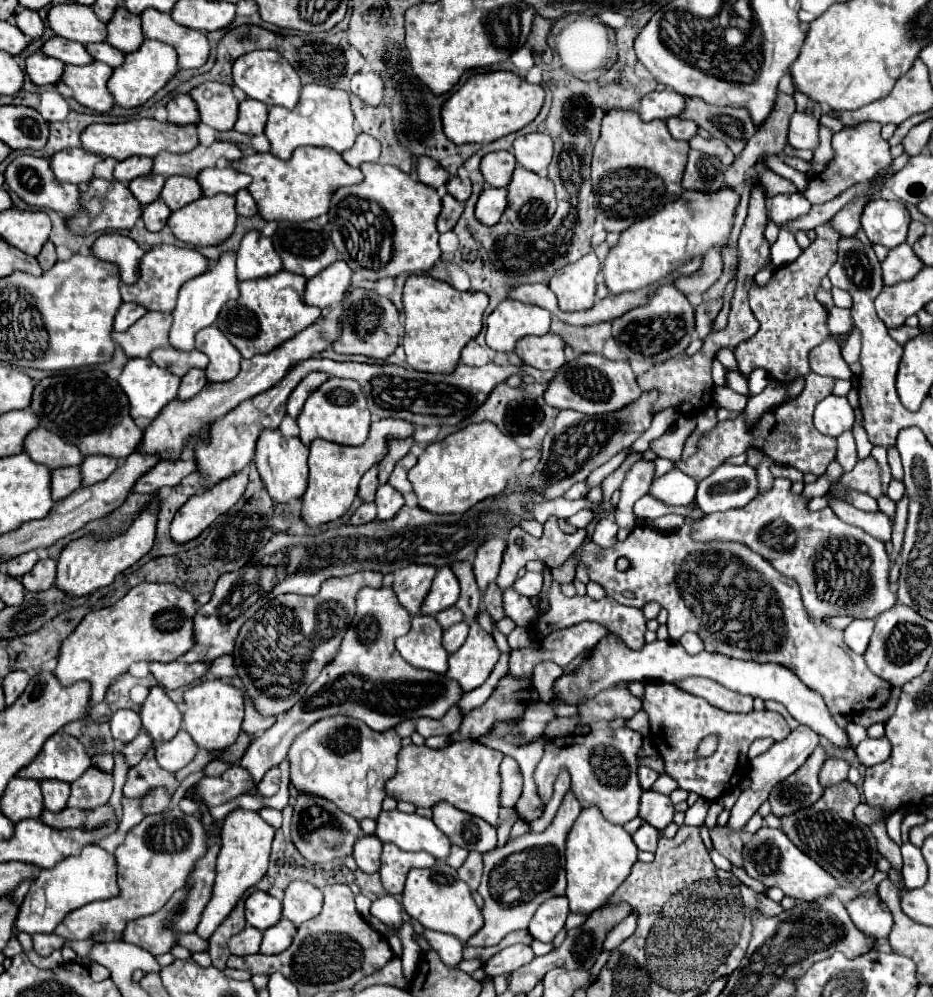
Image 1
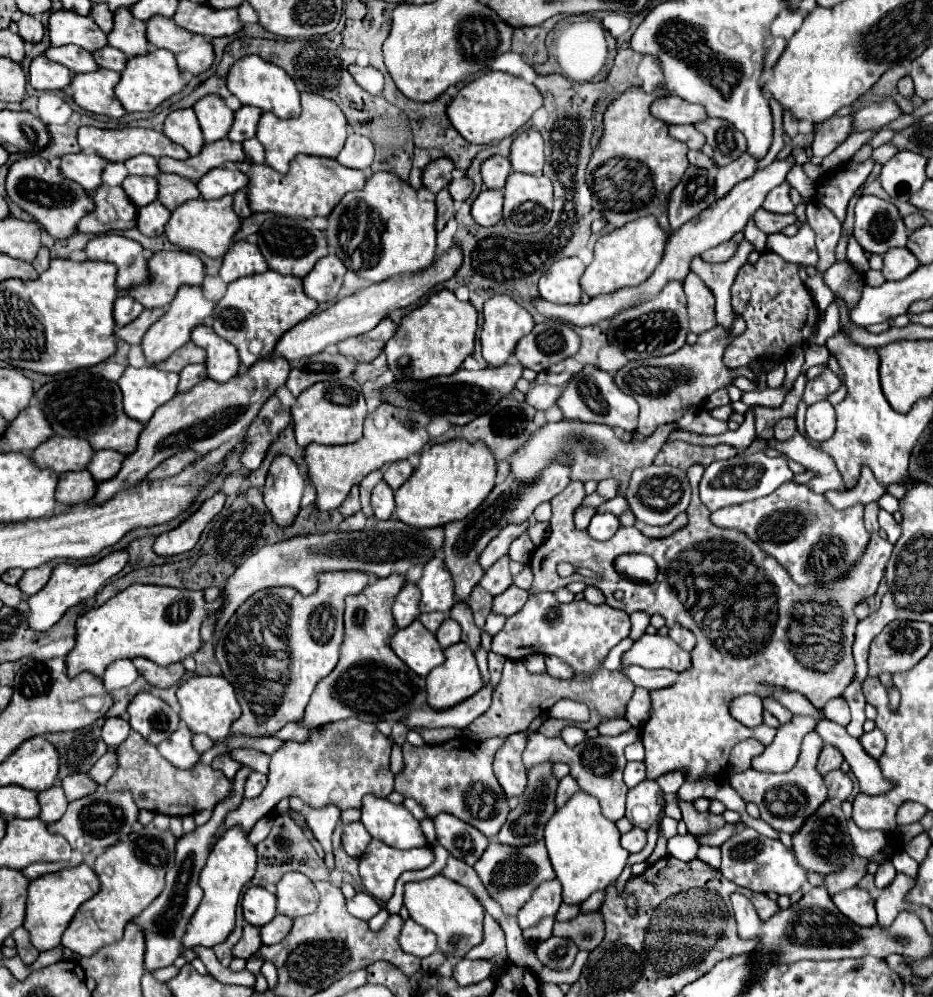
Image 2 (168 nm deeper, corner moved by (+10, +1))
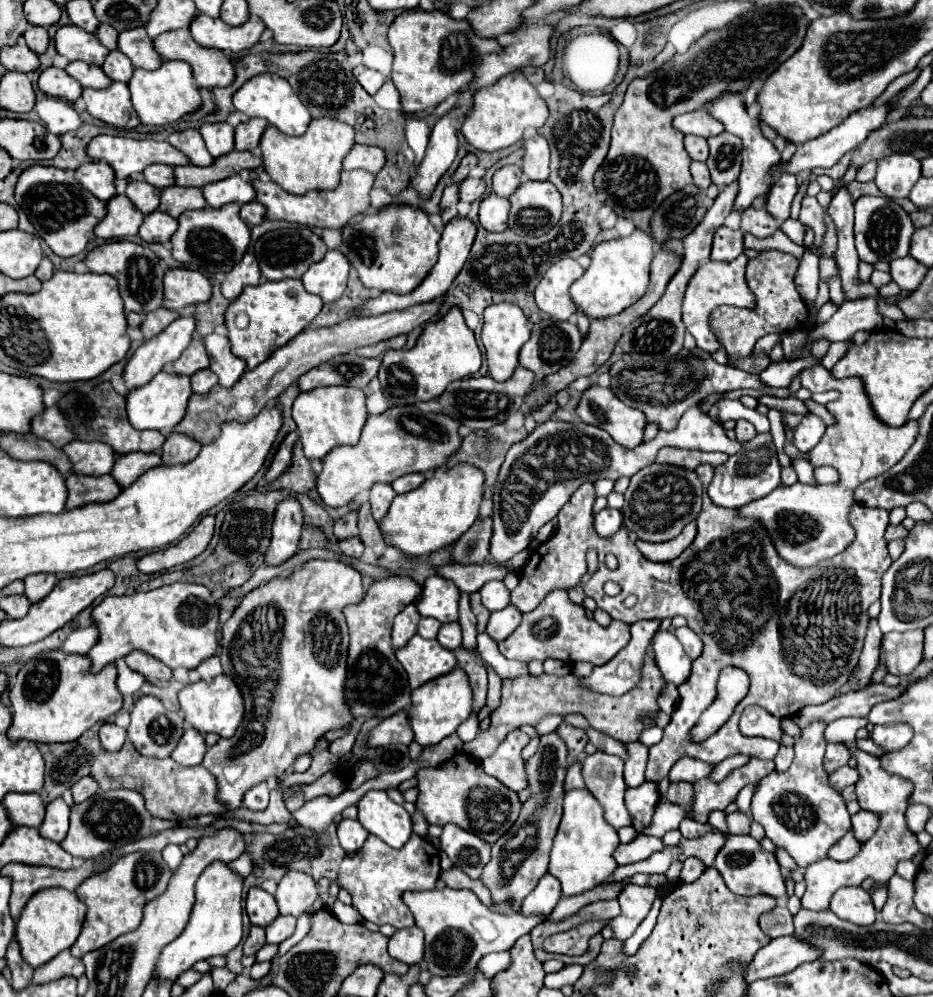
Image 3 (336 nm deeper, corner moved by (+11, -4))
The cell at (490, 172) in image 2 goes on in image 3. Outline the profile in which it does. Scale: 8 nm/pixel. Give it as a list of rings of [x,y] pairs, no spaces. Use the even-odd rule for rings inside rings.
[[[504,165],[492,177],[492,191],[500,197],[510,197],[522,181],[522,169],[518,165]]]

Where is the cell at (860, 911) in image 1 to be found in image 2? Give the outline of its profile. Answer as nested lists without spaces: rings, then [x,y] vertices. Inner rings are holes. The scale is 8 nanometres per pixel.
[[[859,886],[849,888],[849,890],[841,890],[833,896],[835,906],[841,910],[841,914],[845,914],[849,920],[853,920],[859,926],[869,926],[877,922],[877,914],[875,914],[875,900],[871,898],[871,894]]]

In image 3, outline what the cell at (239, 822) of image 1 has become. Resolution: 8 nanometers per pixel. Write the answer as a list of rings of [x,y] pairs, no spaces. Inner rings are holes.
[[[224,861],[210,863],[196,881],[196,903],[192,915],[180,937],[162,949],[154,975],[174,981],[182,971],[190,969],[196,961],[212,955],[228,955],[242,939],[242,883],[244,877],[228,867]]]

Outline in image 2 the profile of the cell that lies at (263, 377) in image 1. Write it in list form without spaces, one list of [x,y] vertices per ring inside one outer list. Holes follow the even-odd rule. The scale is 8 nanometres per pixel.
[[[453,244],[449,250],[445,250],[443,254],[439,254],[439,260],[437,260],[431,268],[427,268],[427,270],[423,270],[423,272],[411,276],[411,278],[405,278],[405,280],[399,280],[399,282],[395,282],[395,280],[385,280],[385,282],[379,282],[379,284],[371,284],[371,286],[367,286],[367,288],[363,288],[363,290],[359,290],[359,292],[355,292],[355,294],[351,294],[351,296],[347,296],[347,298],[341,298],[341,300],[339,300],[337,304],[333,304],[331,308],[327,308],[327,310],[323,310],[323,312],[319,312],[319,314],[313,314],[313,316],[309,316],[307,320],[303,320],[301,324],[293,326],[293,328],[277,342],[277,348],[275,348],[273,354],[275,354],[275,356],[285,356],[285,358],[291,362],[291,360],[299,360],[299,358],[307,358],[307,356],[319,354],[321,350],[325,350],[327,344],[337,344],[337,342],[341,342],[341,340],[345,340],[345,338],[349,338],[349,336],[361,336],[361,334],[369,332],[371,328],[375,328],[375,326],[377,326],[383,318],[387,318],[393,310],[397,310],[397,308],[407,308],[407,306],[415,304],[415,302],[419,302],[433,286],[437,286],[437,284],[441,284],[441,282],[453,278],[455,272],[457,272],[457,268],[461,266],[461,262],[463,262],[463,252],[461,252],[459,246]]]

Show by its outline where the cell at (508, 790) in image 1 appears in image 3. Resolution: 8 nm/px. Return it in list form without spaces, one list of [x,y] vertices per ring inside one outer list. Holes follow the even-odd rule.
[[[520,729],[510,731],[508,737],[500,743],[500,747],[482,761],[482,767],[488,775],[496,777],[502,785],[506,785],[516,793],[520,793],[528,785],[524,773],[524,761],[520,757],[520,751],[528,741],[530,737]]]

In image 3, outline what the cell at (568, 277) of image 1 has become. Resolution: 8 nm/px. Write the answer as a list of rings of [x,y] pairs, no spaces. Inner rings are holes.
[[[560,259],[558,263],[554,263],[534,291],[536,305],[554,319],[566,321],[576,311],[576,305],[572,305],[570,301],[572,297],[568,289],[582,273],[584,269],[576,259]]]

